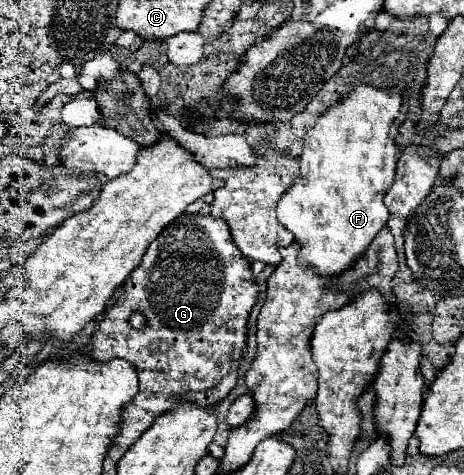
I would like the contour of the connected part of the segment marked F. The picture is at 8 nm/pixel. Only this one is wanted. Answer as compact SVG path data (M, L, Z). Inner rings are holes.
M407 73L397 85L385 89L355 85L353 91L339 103L331 105L303 137L303 153L299 157L301 173L297 181L281 195L277 217L281 225L295 235L295 241L299 241L301 257L315 265L319 275L339 275L349 269L367 251L373 237L389 219L389 211L383 205L383 195L395 179L395 163L399 153L395 137L409 109L407 95L413 85L413 77L415 73Z

